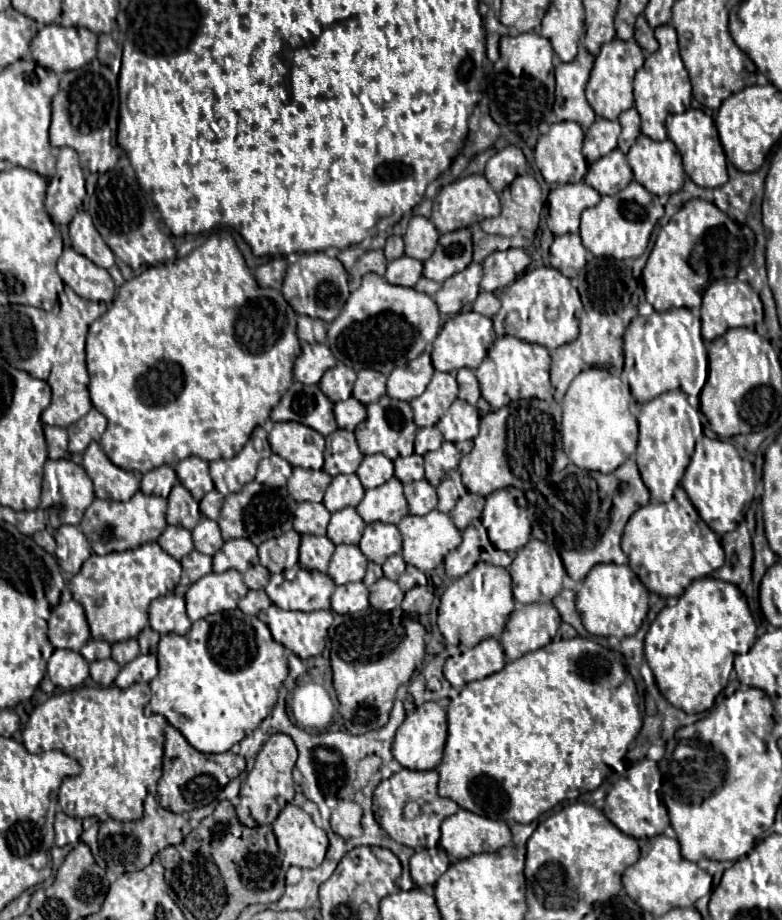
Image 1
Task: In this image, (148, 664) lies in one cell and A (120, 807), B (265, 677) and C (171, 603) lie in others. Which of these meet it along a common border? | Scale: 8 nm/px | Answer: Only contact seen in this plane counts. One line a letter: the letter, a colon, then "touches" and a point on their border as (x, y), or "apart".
A: touches (130, 685)
B: touches (157, 668)
C: apart

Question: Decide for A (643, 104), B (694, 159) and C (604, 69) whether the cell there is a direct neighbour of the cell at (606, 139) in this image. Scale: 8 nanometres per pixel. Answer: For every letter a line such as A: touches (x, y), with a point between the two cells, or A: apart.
A: apart
B: apart
C: touches (607, 119)

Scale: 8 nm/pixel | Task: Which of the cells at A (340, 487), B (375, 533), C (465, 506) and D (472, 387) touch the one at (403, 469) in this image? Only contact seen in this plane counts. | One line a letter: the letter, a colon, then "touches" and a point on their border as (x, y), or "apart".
A: apart
B: apart
C: apart
D: apart

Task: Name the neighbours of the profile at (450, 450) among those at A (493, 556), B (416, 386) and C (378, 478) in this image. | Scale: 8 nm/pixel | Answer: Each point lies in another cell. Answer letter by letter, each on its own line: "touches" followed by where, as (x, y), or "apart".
A: apart
B: apart
C: apart

